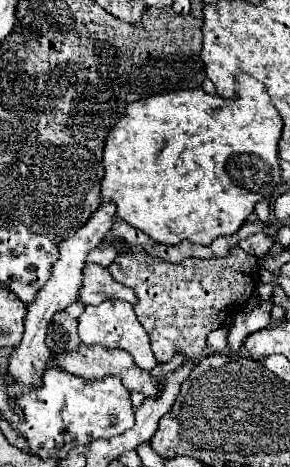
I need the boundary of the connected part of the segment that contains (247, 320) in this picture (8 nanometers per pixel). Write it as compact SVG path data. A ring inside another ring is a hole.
M262 302L260 306L252 308L252 310L244 310L240 314L236 314L236 320L232 324L232 328L228 330L228 348L232 350L240 350L246 336L252 334L252 332L258 332L262 328L268 328L272 324L272 318L270 318L270 308L272 308L272 302Z

